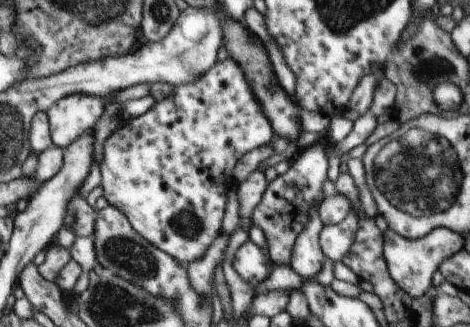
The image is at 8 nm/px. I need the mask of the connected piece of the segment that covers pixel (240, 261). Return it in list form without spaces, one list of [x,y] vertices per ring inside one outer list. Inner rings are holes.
[[[251,240],[246,241],[234,253],[232,265],[238,275],[251,287],[265,281],[270,274],[264,251]]]

